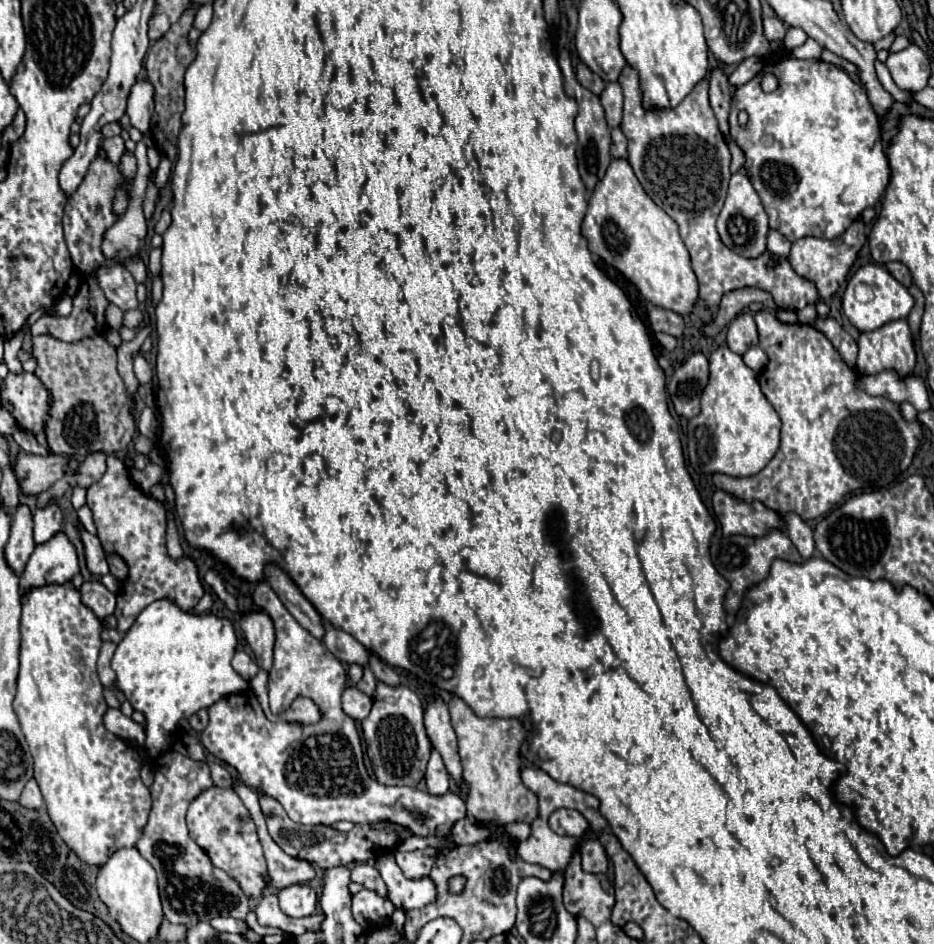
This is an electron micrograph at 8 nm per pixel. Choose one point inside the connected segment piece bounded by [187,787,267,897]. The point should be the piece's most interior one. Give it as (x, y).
(217, 820)

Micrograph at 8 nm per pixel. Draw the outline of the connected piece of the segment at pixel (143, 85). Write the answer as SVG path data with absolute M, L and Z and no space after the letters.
M137 79L135 85L129 91L127 99L127 113L131 119L131 125L137 127L141 133L149 131L151 123L151 111L153 111L153 85L149 79Z

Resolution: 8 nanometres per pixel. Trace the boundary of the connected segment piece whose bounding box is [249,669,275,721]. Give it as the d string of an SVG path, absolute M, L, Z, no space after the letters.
M259 669L259 673L255 675L255 679L249 683L249 687L255 691L255 695L257 695L261 707L263 707L263 711L267 715L267 719L275 721L275 715L269 711L269 701L267 701L267 671Z

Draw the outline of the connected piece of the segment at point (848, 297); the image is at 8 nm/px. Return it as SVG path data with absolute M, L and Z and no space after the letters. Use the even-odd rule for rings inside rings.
M865 265L865 267L859 267L851 279L847 281L847 289L845 289L845 295L843 295L843 313L849 317L849 321L859 329L859 331L873 331L881 325L885 325L887 321L893 321L893 319L905 319L907 313L911 311L913 307L913 297L911 293L881 265ZM859 283L867 283L873 287L873 299L869 303L859 303L853 295L853 289L855 285Z

